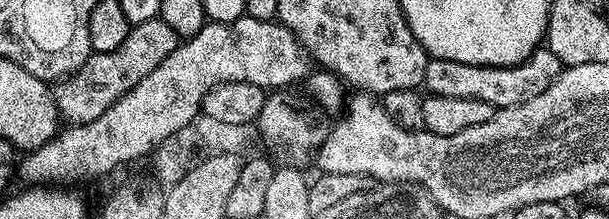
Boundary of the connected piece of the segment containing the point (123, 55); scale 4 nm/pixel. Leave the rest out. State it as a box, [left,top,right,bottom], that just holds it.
[53,18,181,125]

